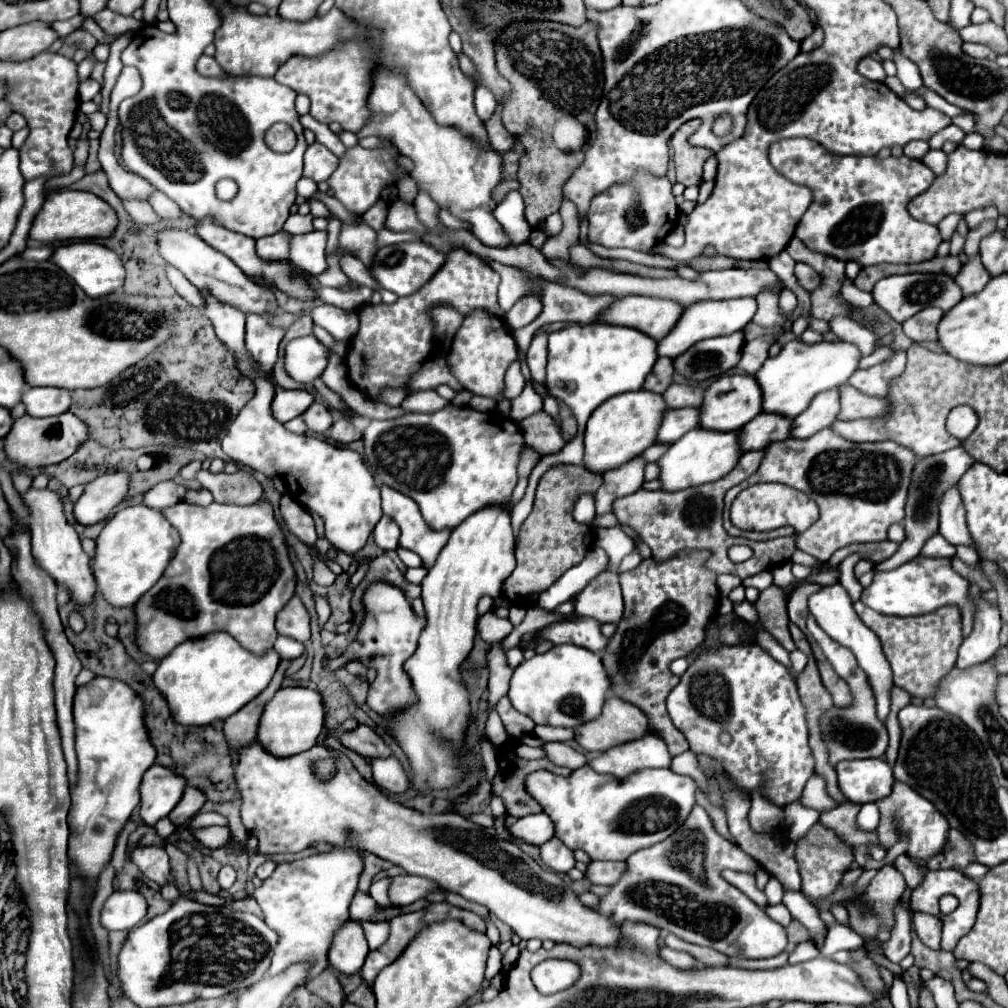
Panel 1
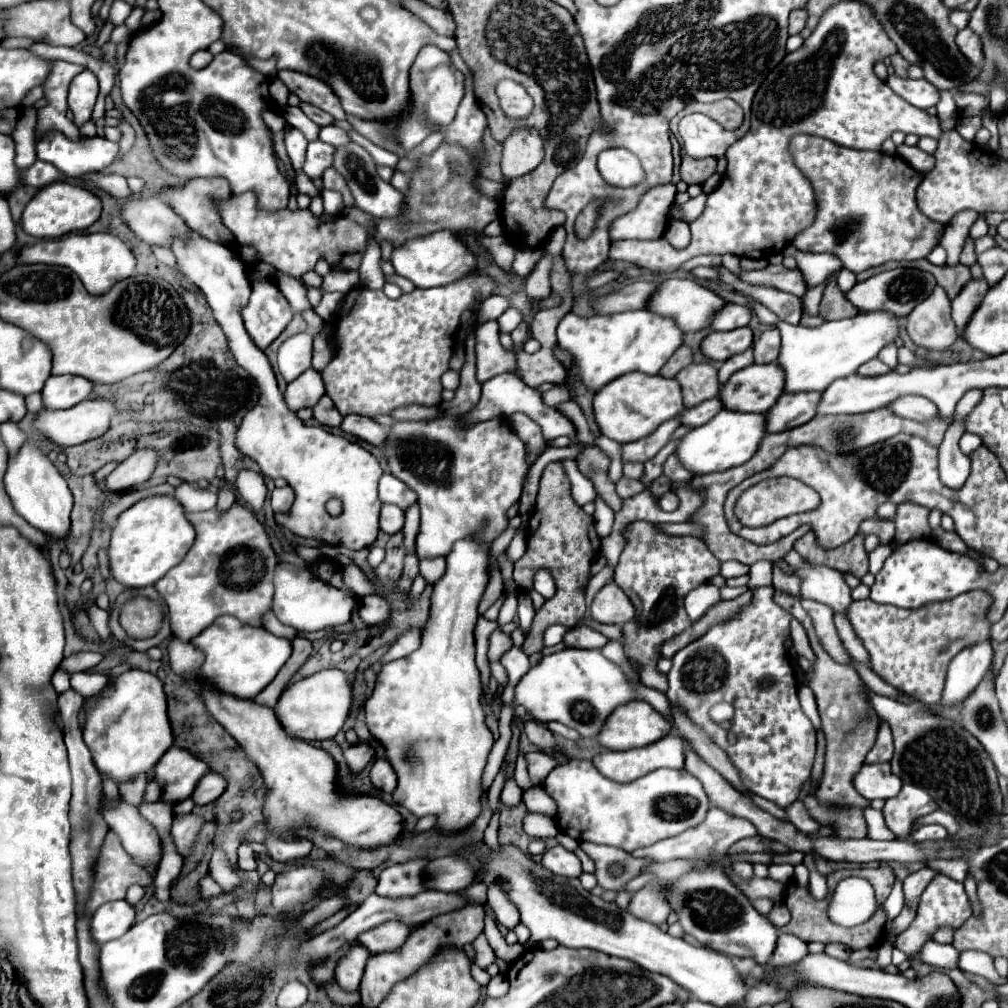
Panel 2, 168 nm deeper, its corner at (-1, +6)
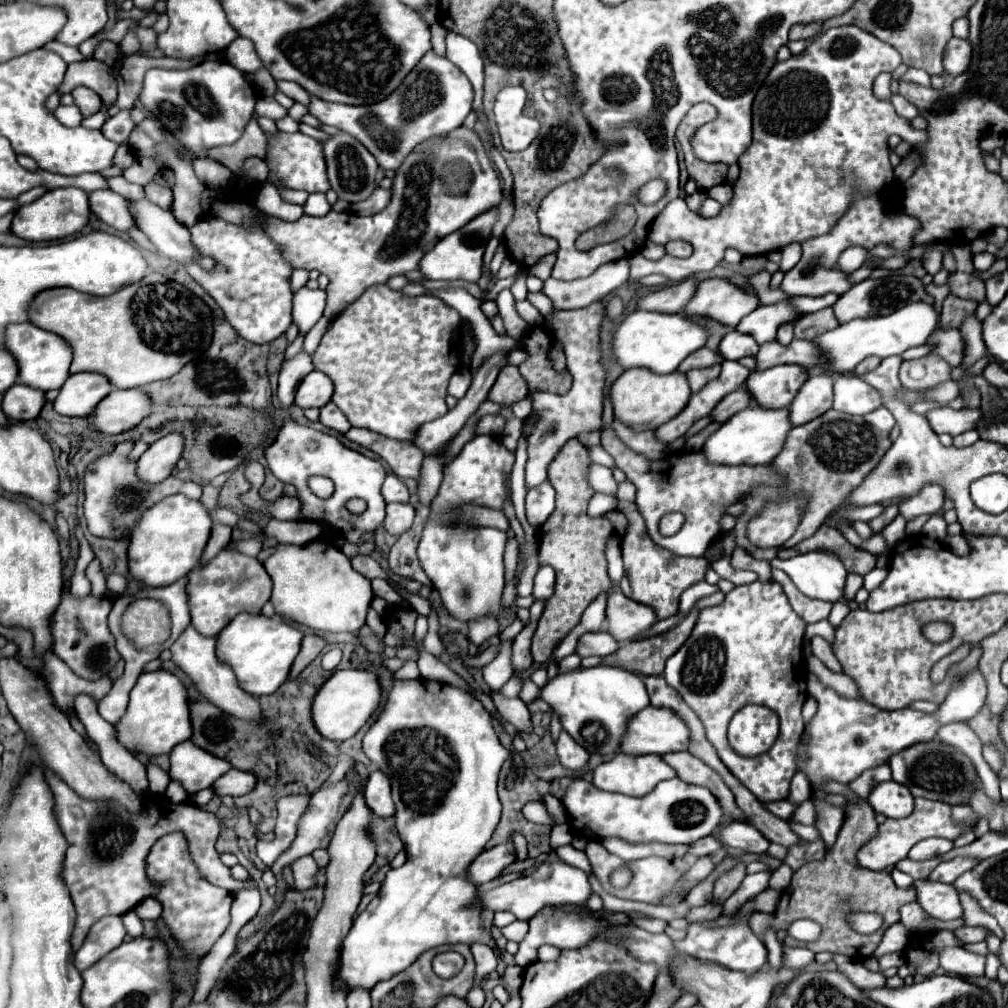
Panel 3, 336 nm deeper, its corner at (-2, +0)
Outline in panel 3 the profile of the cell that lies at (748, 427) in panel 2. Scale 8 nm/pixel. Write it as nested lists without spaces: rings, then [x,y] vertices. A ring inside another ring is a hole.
[[[750,406],[738,414],[734,414],[730,420],[726,420],[704,444],[704,454],[710,462],[716,464],[768,464],[782,452],[786,436],[792,428],[788,420],[788,408],[770,410],[770,408],[758,408]]]

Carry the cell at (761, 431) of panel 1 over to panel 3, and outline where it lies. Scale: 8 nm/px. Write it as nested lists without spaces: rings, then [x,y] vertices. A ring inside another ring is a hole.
[[[810,376],[790,406],[790,422],[794,426],[800,426],[828,412],[832,408],[832,384],[832,376]]]

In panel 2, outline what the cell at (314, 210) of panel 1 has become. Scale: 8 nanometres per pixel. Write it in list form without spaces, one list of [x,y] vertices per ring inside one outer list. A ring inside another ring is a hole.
[[[295,172],[296,181],[295,186],[301,194],[307,194],[307,196],[311,196],[311,198],[315,198],[315,196],[319,196],[321,194],[321,190],[317,190],[315,186],[313,186],[313,182],[304,172]]]

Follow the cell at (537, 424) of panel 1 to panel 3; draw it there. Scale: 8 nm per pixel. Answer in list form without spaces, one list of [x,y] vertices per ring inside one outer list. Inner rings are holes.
[[[618,502],[618,510],[626,514],[628,518],[628,530],[622,540],[622,558],[624,558],[624,578],[620,582],[622,592],[642,604],[648,604],[656,610],[658,618],[670,618],[678,612],[678,600],[680,594],[690,588],[692,584],[704,580],[704,572],[710,566],[706,558],[684,558],[668,552],[666,548],[652,542],[652,538],[646,532],[644,520],[636,508],[634,502]]]

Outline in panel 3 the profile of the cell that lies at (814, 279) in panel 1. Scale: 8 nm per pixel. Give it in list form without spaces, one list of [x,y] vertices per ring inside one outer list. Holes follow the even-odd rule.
[[[788,244],[788,246],[782,250],[782,262],[780,262],[780,268],[788,272],[790,268],[794,268],[794,266],[798,264],[800,256],[802,256],[800,244]]]

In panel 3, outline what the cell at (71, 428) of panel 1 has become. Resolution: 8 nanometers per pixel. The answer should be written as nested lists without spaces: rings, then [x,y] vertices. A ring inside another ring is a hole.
[[[140,388],[136,390],[112,390],[90,416],[92,428],[118,434],[134,428],[152,412],[150,396],[146,396]]]

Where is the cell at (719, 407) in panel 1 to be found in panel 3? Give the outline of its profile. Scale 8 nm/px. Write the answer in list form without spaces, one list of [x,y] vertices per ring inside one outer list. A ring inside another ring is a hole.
[[[798,364],[772,366],[762,372],[752,372],[746,380],[746,388],[750,390],[756,406],[788,408],[808,378],[806,368]]]

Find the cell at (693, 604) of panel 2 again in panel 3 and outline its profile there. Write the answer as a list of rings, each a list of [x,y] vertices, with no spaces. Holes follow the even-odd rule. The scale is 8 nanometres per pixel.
[[[700,580],[698,584],[692,584],[692,586],[682,594],[682,598],[680,598],[680,612],[682,612],[682,614],[688,614],[688,610],[694,606],[694,602],[696,602],[698,598],[710,596],[710,594],[714,594],[716,590],[718,590],[718,588],[712,586],[712,584],[708,584],[706,580]]]

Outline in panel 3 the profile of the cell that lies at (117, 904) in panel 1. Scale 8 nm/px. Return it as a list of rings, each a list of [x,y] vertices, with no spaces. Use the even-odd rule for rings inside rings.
[[[106,916],[98,920],[90,928],[82,948],[74,954],[74,966],[80,972],[90,968],[100,958],[104,958],[110,950],[118,948],[124,942],[124,936],[126,936],[126,930],[120,916]]]

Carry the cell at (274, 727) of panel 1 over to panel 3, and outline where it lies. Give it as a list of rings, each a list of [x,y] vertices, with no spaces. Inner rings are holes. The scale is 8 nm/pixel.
[[[338,670],[334,676],[320,688],[314,698],[312,718],[314,726],[328,740],[348,740],[352,738],[378,710],[382,700],[382,686],[374,672],[370,670]]]

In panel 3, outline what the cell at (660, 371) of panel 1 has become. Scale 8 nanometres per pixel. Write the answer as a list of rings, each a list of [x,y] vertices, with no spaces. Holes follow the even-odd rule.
[[[700,348],[698,352],[690,354],[690,356],[678,366],[678,370],[680,370],[680,372],[688,372],[688,370],[692,370],[692,368],[708,368],[708,366],[712,366],[712,364],[722,364],[722,362],[724,362],[724,358],[722,358],[718,352],[714,352],[714,350],[710,350],[710,348]]]

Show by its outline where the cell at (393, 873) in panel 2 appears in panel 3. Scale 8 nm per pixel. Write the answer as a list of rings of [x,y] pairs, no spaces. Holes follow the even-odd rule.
[[[394,680],[394,688],[388,696],[388,702],[382,710],[382,714],[378,716],[378,720],[370,726],[370,730],[366,732],[364,736],[364,754],[372,760],[372,764],[386,772],[388,778],[390,778],[390,784],[392,784],[392,798],[394,798],[394,804],[396,804],[396,828],[398,828],[398,834],[404,842],[404,850],[406,850],[406,864],[396,868],[396,870],[388,870],[386,874],[386,880],[382,882],[382,888],[380,892],[374,896],[374,900],[368,904],[368,908],[364,912],[360,912],[354,920],[354,926],[350,930],[350,934],[346,936],[344,940],[344,946],[342,946],[342,956],[340,956],[340,976],[342,976],[342,984],[346,984],[346,990],[352,990],[352,988],[374,988],[374,984],[382,982],[382,980],[388,980],[396,974],[400,974],[402,970],[406,970],[410,964],[414,964],[414,960],[430,950],[430,948],[436,948],[436,946],[442,946],[442,944],[488,944],[490,948],[496,946],[496,942],[492,940],[492,936],[486,932],[484,924],[482,924],[482,908],[480,906],[474,906],[476,900],[478,900],[478,892],[476,892],[476,886],[468,880],[468,866],[472,864],[472,860],[486,848],[486,842],[492,838],[494,830],[496,830],[496,824],[500,820],[500,800],[498,800],[498,794],[496,794],[496,782],[498,782],[498,772],[504,764],[504,760],[510,756],[510,752],[498,742],[498,736],[492,728],[492,716],[482,708],[482,704],[468,692],[456,688],[456,686],[450,686],[450,684],[444,684],[444,682],[436,682],[436,680],[424,680],[424,682],[402,682],[402,680]]]

